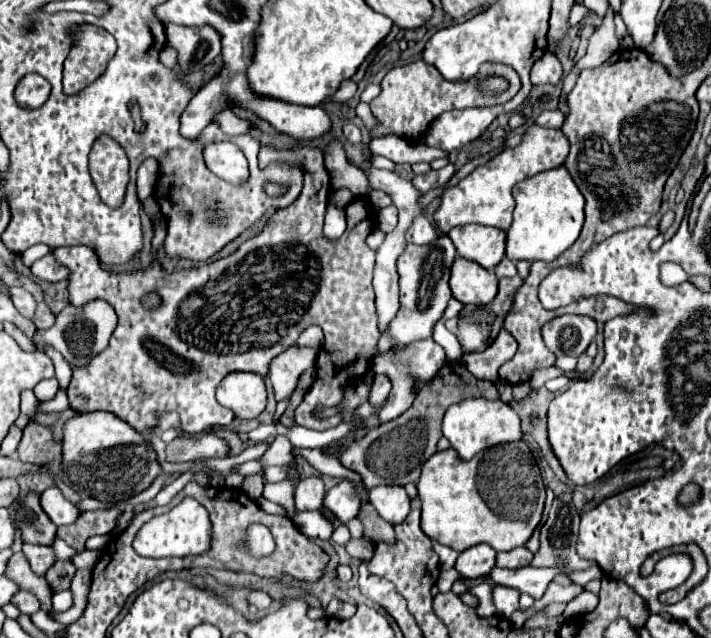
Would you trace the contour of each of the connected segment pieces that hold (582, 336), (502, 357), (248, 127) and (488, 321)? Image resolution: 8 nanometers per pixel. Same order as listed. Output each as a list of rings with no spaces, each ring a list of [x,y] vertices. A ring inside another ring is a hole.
[[[561,315],[543,325],[543,341],[557,355],[579,357],[597,333],[597,325],[585,315]]]
[[[501,329],[501,333],[497,335],[497,339],[493,341],[493,345],[489,345],[485,351],[475,351],[475,353],[465,353],[463,355],[463,363],[467,365],[467,369],[479,377],[479,379],[489,379],[489,381],[497,381],[499,379],[499,367],[509,361],[517,351],[517,341],[513,339],[513,335],[505,329]]]
[[[233,111],[219,113],[215,119],[219,121],[221,129],[223,129],[227,135],[243,135],[243,133],[253,131],[253,123],[247,121],[247,119],[241,119],[241,117],[235,115]]]
[[[519,275],[501,279],[499,293],[489,305],[475,307],[475,309],[473,309],[473,305],[467,305],[455,319],[445,321],[445,327],[451,333],[455,333],[457,337],[459,337],[459,327],[489,327],[489,335],[485,341],[493,341],[493,337],[503,327],[507,313],[513,307],[513,297],[515,297],[515,291],[519,289],[519,285],[523,285],[523,279]]]

